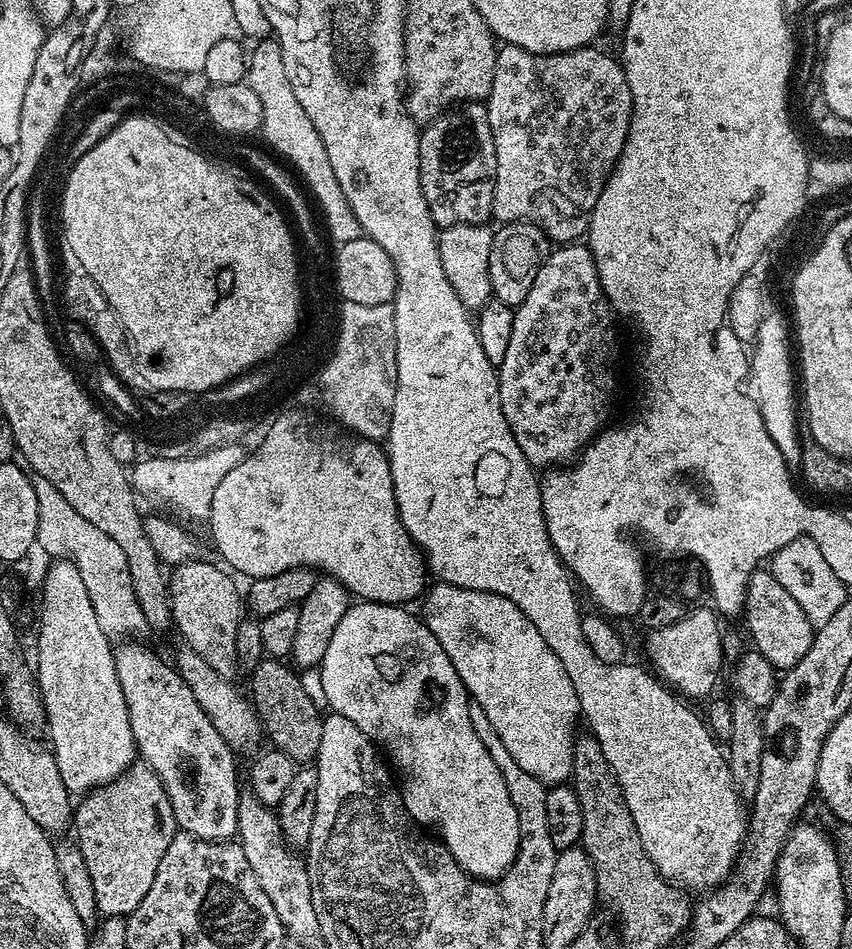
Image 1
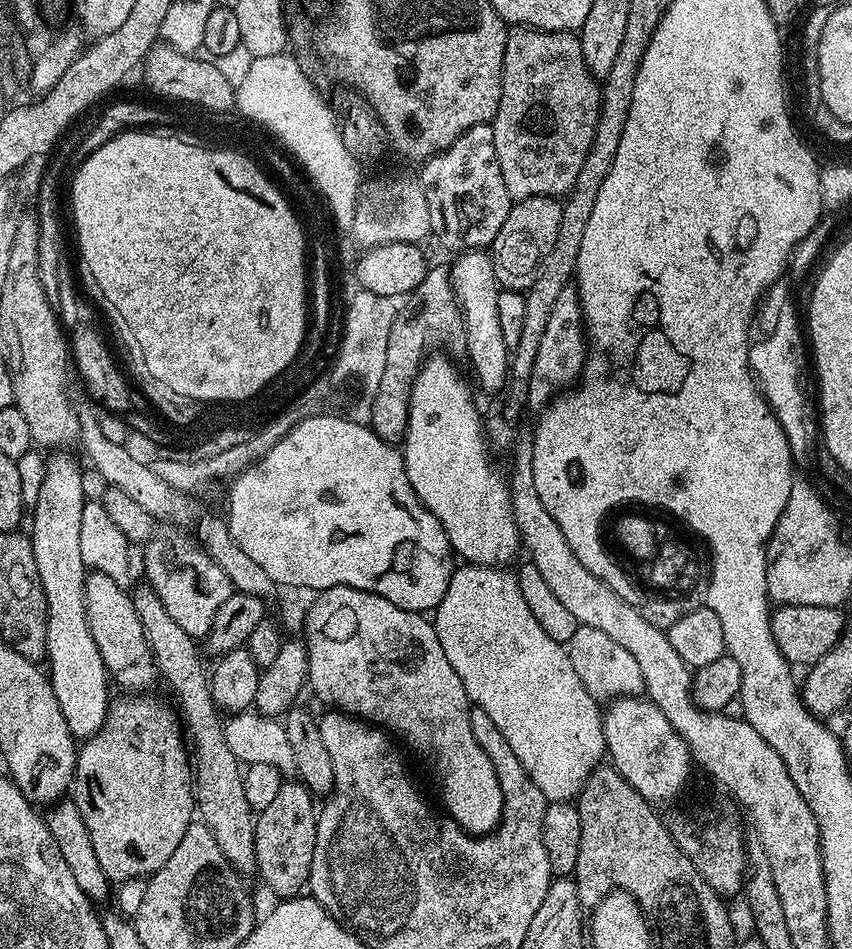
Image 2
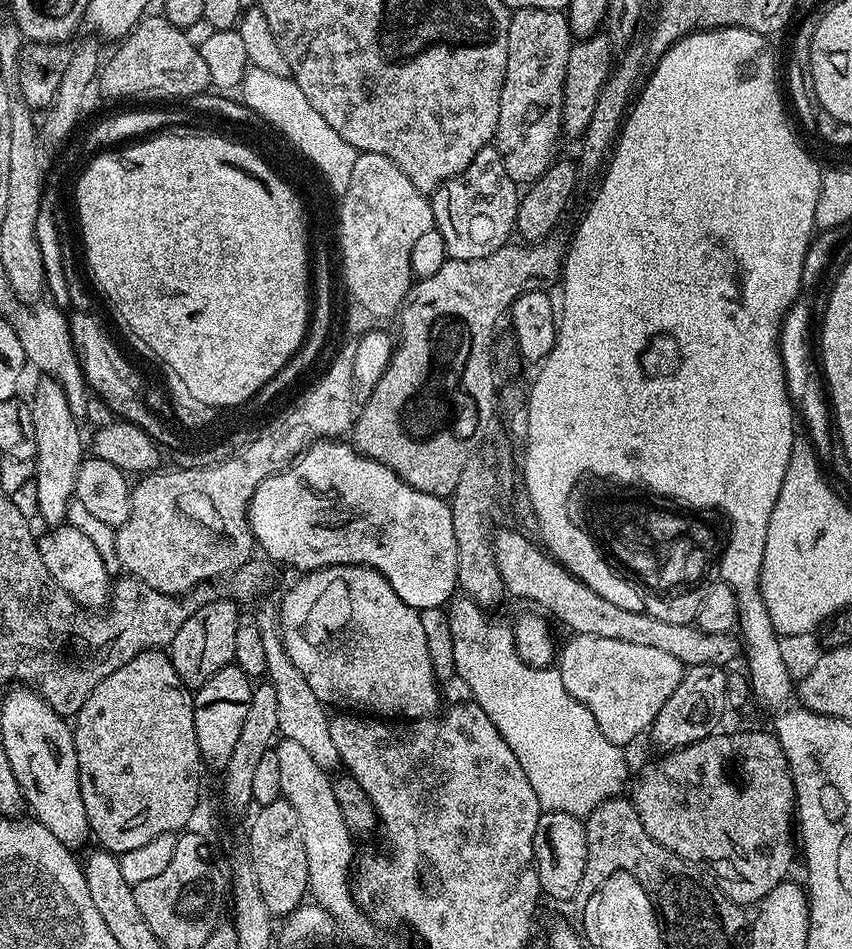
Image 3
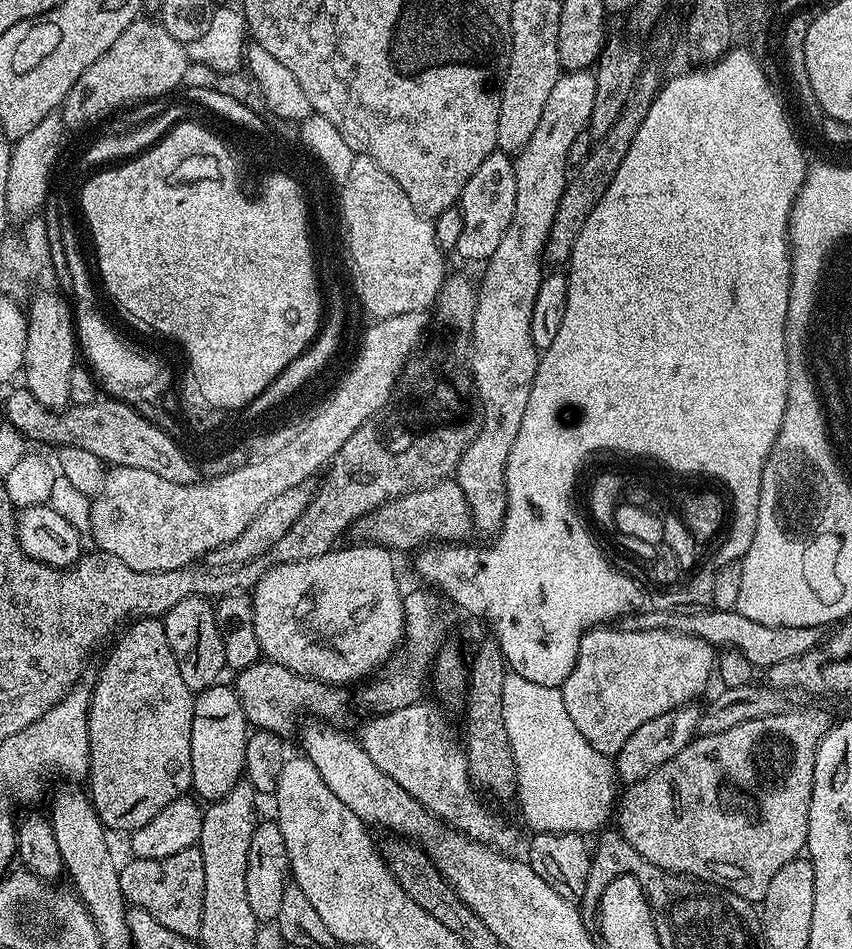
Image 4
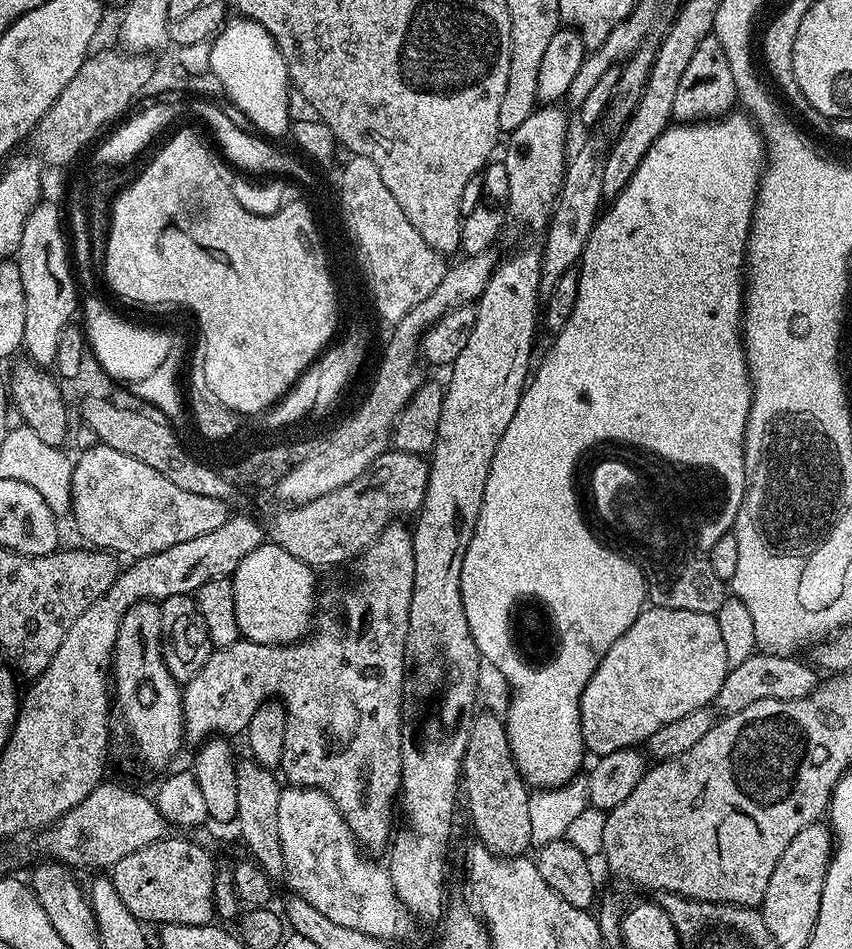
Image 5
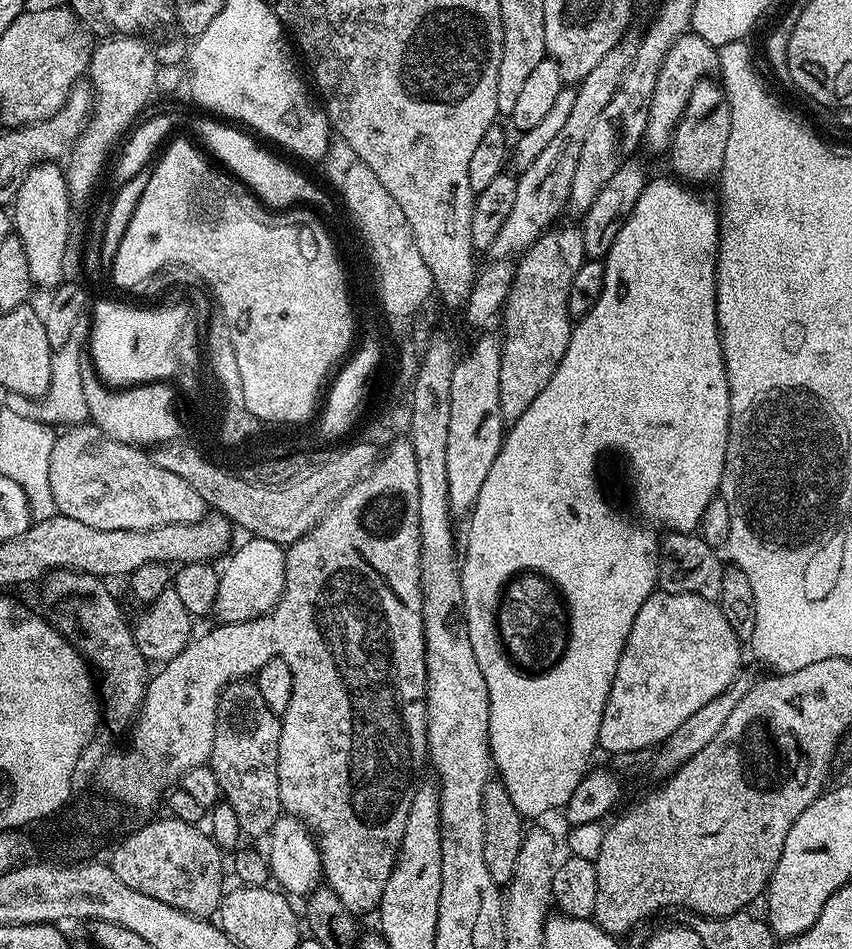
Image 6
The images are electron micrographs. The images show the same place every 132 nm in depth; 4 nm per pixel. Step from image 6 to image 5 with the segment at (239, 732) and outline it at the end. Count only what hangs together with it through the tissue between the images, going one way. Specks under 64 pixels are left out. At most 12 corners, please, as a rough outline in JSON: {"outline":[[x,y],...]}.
{"outline":[[254,759],[237,763],[240,836],[260,869],[285,879],[278,838],[282,784]]}

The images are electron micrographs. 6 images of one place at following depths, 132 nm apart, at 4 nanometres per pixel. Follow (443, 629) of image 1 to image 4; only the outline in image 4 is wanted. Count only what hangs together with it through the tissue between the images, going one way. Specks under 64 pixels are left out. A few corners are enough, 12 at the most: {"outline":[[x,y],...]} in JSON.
{"outline":[[505,675],[514,792],[533,833],[603,829],[616,769],[560,688]]}

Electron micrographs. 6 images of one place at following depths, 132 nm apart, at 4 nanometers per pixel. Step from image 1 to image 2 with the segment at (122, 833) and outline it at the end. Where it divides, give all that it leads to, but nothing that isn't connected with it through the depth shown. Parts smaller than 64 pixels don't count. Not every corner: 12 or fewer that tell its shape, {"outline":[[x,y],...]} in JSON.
{"outline":[[120,694],[70,799],[110,882],[151,877],[197,815],[177,709]]}

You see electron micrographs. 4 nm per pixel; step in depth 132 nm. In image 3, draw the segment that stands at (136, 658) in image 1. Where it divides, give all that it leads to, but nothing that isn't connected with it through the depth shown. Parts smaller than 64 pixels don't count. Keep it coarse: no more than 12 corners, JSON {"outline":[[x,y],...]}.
{"outline":[[65,522],[41,535],[46,570],[74,602],[100,610],[110,569]]}

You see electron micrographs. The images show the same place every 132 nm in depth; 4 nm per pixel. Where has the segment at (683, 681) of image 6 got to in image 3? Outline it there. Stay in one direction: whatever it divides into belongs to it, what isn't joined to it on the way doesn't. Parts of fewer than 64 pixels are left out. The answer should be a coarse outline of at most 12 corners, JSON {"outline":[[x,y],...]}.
{"outline":[[573,635],[562,686],[607,740],[651,729],[685,665],[654,646]]}

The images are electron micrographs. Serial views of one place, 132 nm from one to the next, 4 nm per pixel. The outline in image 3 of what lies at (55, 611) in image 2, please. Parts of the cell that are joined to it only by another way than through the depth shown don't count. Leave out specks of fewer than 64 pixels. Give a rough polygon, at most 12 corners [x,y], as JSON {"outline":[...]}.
{"outline":[[58,381],[30,399],[36,508],[67,521],[80,461],[78,417]]}

